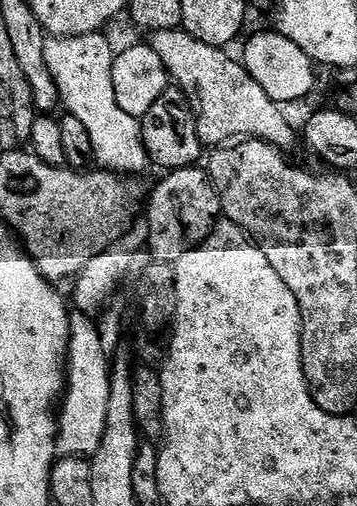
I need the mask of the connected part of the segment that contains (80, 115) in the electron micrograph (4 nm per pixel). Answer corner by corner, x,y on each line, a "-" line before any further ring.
95,33
93,35
81,35
80,37
50,37
47,38
44,45
44,61
48,61
48,73
52,73
52,81
56,83
56,89
60,96
60,103
63,108
71,115
76,117
76,121
81,121
84,129
88,129
88,137
92,137
92,149
94,153
95,162
103,169
115,173
140,173
145,167
149,166
149,159
146,150
142,143
142,126
139,120
131,117
128,113
124,113
124,109
120,109
120,105
116,105
116,89
112,89
112,65
114,64
114,57
116,54
115,48
110,48
110,43
105,39
105,34

